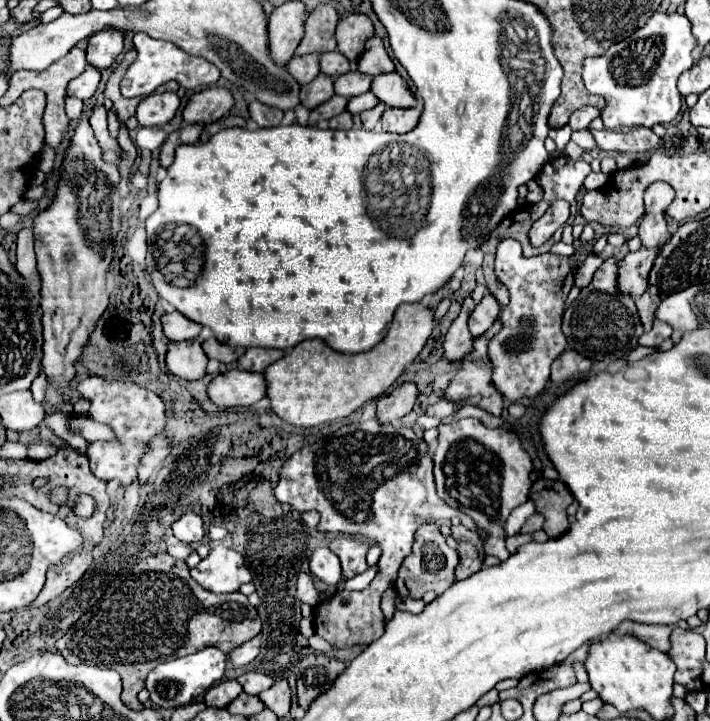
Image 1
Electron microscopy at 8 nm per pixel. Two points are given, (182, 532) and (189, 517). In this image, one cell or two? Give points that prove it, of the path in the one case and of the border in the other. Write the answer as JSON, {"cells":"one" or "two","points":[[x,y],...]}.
{"cells":"one","points":[[183,526]]}

